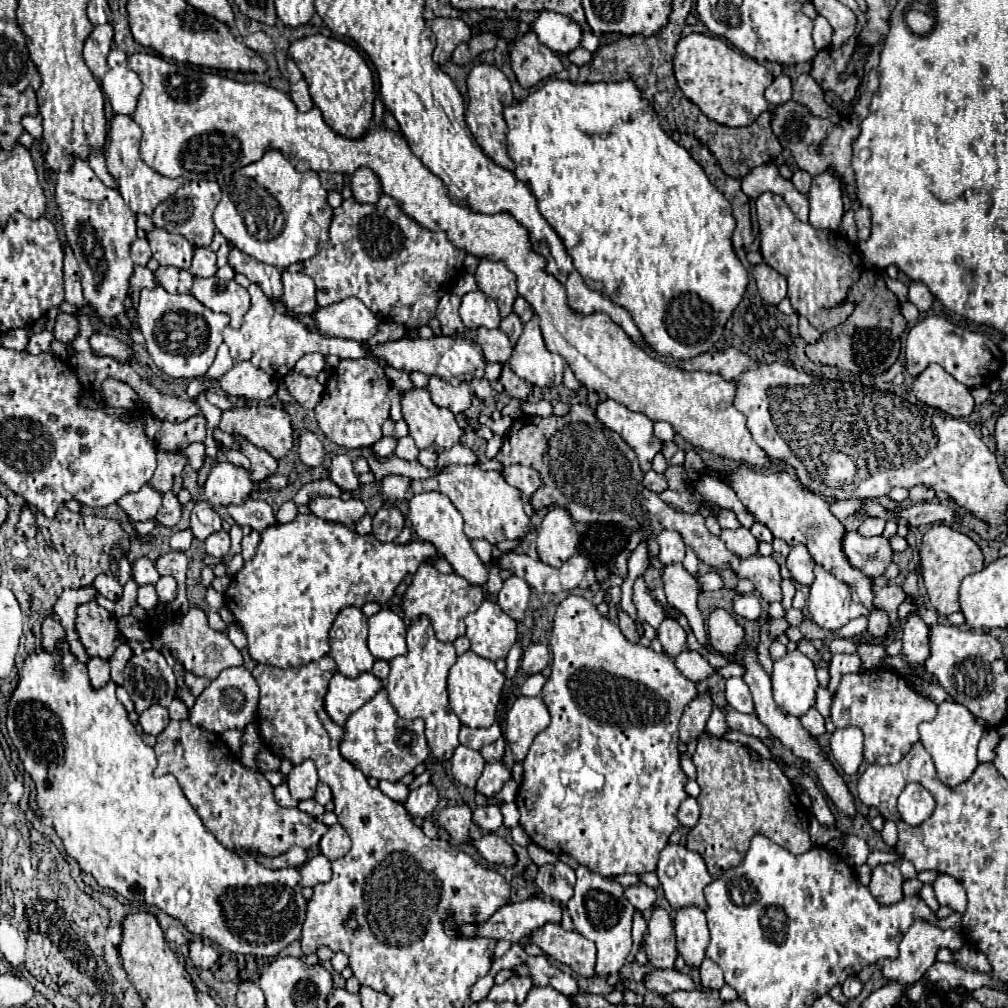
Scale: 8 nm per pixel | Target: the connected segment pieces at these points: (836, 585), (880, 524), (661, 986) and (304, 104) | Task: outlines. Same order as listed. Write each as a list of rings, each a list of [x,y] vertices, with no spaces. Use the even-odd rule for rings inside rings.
[[[816,566],[814,574],[816,580],[810,586],[808,610],[820,628],[834,632],[846,622],[870,614],[870,610],[852,600],[848,584],[836,580],[836,576],[826,572],[822,566]]]
[[[864,518],[864,522],[858,528],[858,534],[862,536],[880,536],[884,530],[884,520],[882,518]]]
[[[656,968],[646,974],[644,986],[656,994],[668,994],[674,990],[694,990],[696,988],[690,976],[680,974],[678,970],[656,970]]]
[[[298,80],[296,84],[290,86],[290,98],[300,112],[306,112],[308,108],[314,106],[314,102],[310,98],[310,92],[308,92],[308,84],[304,80]]]

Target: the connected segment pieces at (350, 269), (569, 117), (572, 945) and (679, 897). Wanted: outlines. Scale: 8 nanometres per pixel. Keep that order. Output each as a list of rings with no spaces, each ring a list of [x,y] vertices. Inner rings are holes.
[[[382,194],[376,204],[360,204],[354,198],[344,200],[334,208],[330,224],[330,240],[318,244],[318,254],[302,262],[302,272],[308,274],[316,284],[318,306],[334,304],[348,296],[360,298],[380,320],[398,322],[410,328],[420,328],[434,318],[438,300],[444,292],[450,292],[456,284],[466,252],[452,246],[444,232],[430,232],[406,216],[398,202]]]
[[[548,80],[540,90],[530,94],[524,102],[512,104],[504,110],[504,120],[508,124],[508,154],[516,164],[516,178],[524,182],[532,194],[536,194],[538,210],[546,218],[546,222],[554,228],[554,232],[560,236],[560,240],[566,246],[566,252],[574,260],[576,270],[584,278],[584,282],[600,290],[606,298],[610,298],[614,304],[626,308],[638,330],[642,332],[646,344],[658,354],[668,356],[674,360],[688,360],[698,354],[708,352],[714,348],[714,344],[722,338],[722,328],[736,310],[736,306],[742,302],[746,286],[748,286],[748,272],[740,264],[738,256],[732,248],[732,232],[734,232],[734,218],[732,218],[732,206],[730,202],[710,184],[700,164],[692,160],[686,148],[676,144],[658,124],[658,116],[654,108],[640,96],[640,90],[632,80],[624,80],[618,84],[608,82],[596,82],[596,84],[572,84],[568,80]],[[696,296],[706,304],[696,304]]]
[[[548,922],[536,928],[534,932],[530,932],[528,938],[536,946],[540,946],[540,950],[546,956],[562,964],[568,964],[580,976],[590,978],[596,974],[594,972],[596,946],[584,936],[580,936],[578,932],[570,932],[570,930],[564,930],[562,924]]]
[[[666,844],[666,848],[660,854],[656,874],[672,908],[686,908],[686,906],[698,906],[700,910],[708,908],[704,898],[704,888],[712,882],[712,876],[708,874],[706,864],[698,852],[690,852],[682,844]]]

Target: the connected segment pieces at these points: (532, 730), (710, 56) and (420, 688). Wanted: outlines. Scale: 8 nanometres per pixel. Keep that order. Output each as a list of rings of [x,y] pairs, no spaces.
[[[540,696],[516,698],[516,702],[506,714],[506,734],[504,734],[516,762],[524,762],[532,740],[536,738],[536,734],[546,730],[548,724],[550,714]]]
[[[690,34],[682,38],[676,46],[674,74],[684,96],[718,124],[748,126],[762,112],[770,110],[764,90],[772,84],[774,76],[756,60],[732,48],[724,38],[706,34]]]
[[[418,618],[408,626],[408,654],[398,656],[390,662],[390,676],[388,676],[388,700],[400,714],[400,718],[416,720],[422,718],[426,722],[426,740],[430,746],[430,754],[438,760],[450,760],[452,752],[456,750],[458,732],[460,732],[460,720],[452,712],[448,704],[448,692],[446,692],[446,678],[448,670],[456,662],[456,650],[452,644],[444,644],[436,640],[434,630],[430,628],[428,618]]]

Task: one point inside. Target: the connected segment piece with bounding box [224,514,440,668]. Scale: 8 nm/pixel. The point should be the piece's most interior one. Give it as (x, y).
(286, 598)

